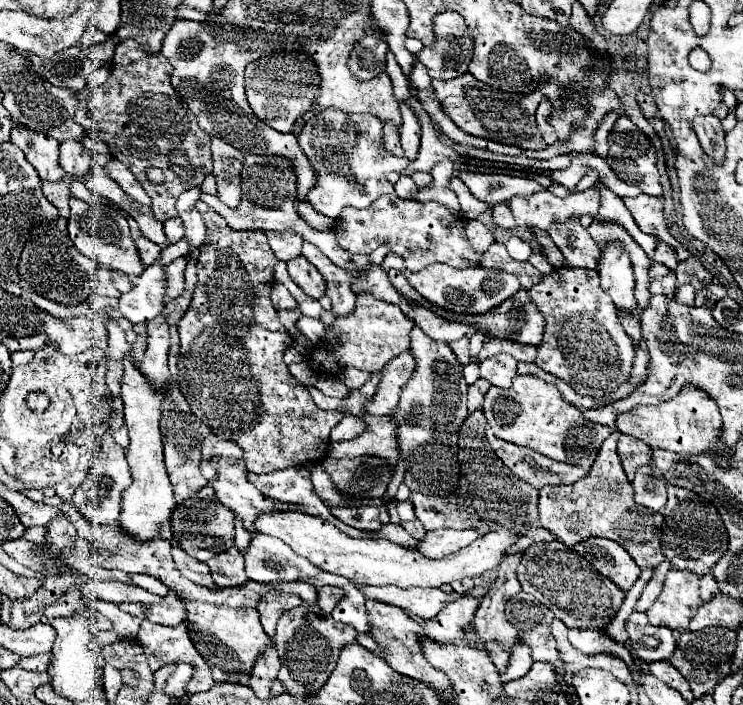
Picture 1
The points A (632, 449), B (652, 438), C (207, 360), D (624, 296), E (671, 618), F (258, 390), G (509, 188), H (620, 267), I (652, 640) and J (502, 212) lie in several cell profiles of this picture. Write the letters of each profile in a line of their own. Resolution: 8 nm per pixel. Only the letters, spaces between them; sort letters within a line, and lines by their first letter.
A
B
C F
D H
E
G
I
J

